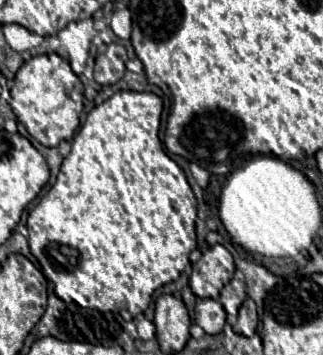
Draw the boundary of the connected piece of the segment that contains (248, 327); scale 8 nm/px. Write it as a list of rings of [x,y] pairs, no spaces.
[[[246,298],[244,304],[240,306],[240,312],[238,312],[238,320],[233,325],[233,330],[238,334],[244,334],[244,336],[254,336],[258,326],[259,317],[257,314],[257,308],[254,300]]]

